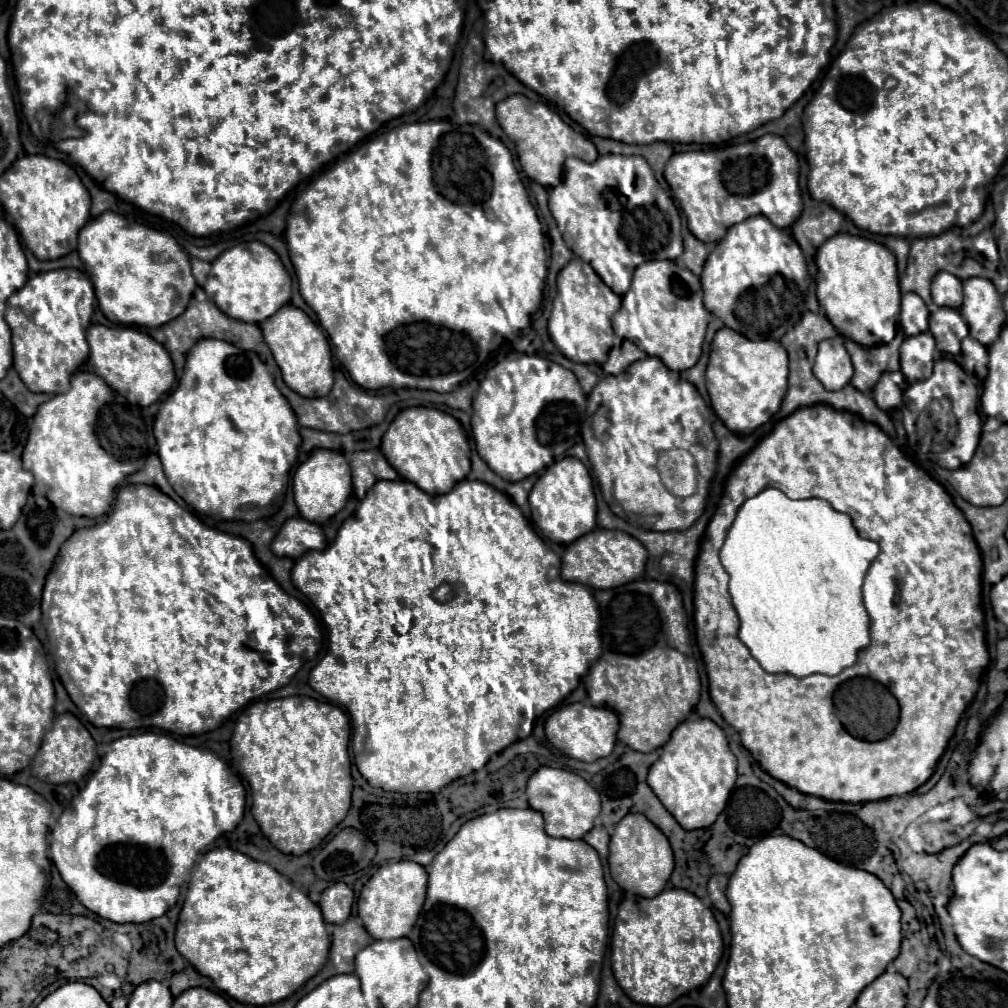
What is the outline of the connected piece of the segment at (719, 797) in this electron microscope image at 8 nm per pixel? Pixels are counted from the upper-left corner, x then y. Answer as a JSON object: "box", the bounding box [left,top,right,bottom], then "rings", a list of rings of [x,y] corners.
{"box":[647,718,737,830],"rings":[[[689,718],[681,722],[647,776],[647,784],[655,796],[685,830],[711,826],[725,810],[735,780],[737,758],[731,754],[723,730],[709,718]]]}

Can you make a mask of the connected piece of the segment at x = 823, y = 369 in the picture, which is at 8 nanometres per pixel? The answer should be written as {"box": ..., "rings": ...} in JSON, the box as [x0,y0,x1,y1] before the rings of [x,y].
{"box":[813,340,853,390],"rings":[[[821,340],[813,374],[825,390],[841,390],[853,376],[851,358],[839,340]]]}

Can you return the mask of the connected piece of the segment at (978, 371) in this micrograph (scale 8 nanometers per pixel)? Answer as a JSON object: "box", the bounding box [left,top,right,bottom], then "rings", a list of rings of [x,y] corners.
{"box":[960,336,989,380],"rings":[[[967,336],[961,342],[961,353],[963,360],[965,360],[963,365],[960,365],[963,370],[971,376],[977,376],[979,380],[985,380],[985,376],[988,374],[989,362],[987,347],[979,344],[977,340],[973,340],[971,336]]]}

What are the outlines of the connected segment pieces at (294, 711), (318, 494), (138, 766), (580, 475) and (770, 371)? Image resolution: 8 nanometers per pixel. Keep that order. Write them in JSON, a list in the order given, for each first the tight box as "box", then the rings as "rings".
[{"box":[231,696,353,854],"rings":[[[289,696],[289,698],[277,698],[272,700],[257,700],[257,702],[251,702],[243,712],[241,716],[237,718],[237,724],[235,724],[235,730],[233,730],[233,738],[231,738],[231,744],[237,744],[235,746],[235,762],[231,760],[233,768],[235,764],[239,764],[239,776],[249,784],[251,788],[251,798],[253,798],[253,804],[251,804],[251,814],[253,818],[257,820],[261,832],[269,838],[269,842],[279,848],[281,852],[287,852],[287,854],[305,854],[309,852],[311,848],[319,846],[325,836],[347,816],[349,812],[349,806],[351,806],[351,790],[353,790],[353,780],[351,780],[351,762],[349,762],[349,752],[347,752],[347,746],[349,746],[349,734],[351,734],[351,726],[349,726],[349,718],[347,714],[339,708],[339,706],[331,706],[327,702],[319,702],[319,700],[313,700],[309,696]]]},{"box":[293,450,351,524],"rings":[[[313,450],[313,454],[299,464],[293,474],[293,494],[299,514],[305,520],[313,520],[315,524],[325,524],[331,516],[335,516],[351,496],[351,468],[347,458],[335,450]]]},{"box":[51,732,245,924],"rings":[[[143,732],[143,734],[123,736],[115,742],[111,742],[109,752],[101,760],[99,770],[87,780],[87,786],[81,789],[77,796],[71,800],[71,804],[65,808],[65,812],[57,820],[57,826],[51,832],[51,858],[59,874],[61,874],[61,878],[65,880],[65,884],[75,892],[77,900],[87,910],[99,914],[101,918],[117,922],[117,924],[149,922],[157,916],[163,916],[169,908],[175,906],[177,896],[181,892],[181,886],[189,878],[191,868],[199,856],[199,850],[203,850],[205,846],[215,842],[221,834],[235,830],[243,818],[243,808],[245,808],[245,786],[243,786],[243,782],[213,752],[199,750],[199,748],[187,746],[183,742],[177,742],[173,736],[163,734],[163,732]]]},{"box":[529,456,595,544],"rings":[[[573,456],[553,462],[529,492],[531,518],[545,538],[557,544],[569,544],[595,528],[595,494],[587,468]]]},{"box":[707,328,787,432],"rings":[[[721,328],[711,342],[707,392],[715,414],[733,432],[751,432],[779,410],[787,392],[787,374],[787,352],[777,340],[749,340],[731,328]]]}]

